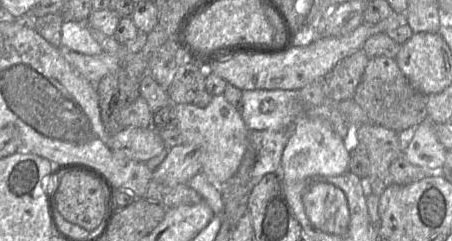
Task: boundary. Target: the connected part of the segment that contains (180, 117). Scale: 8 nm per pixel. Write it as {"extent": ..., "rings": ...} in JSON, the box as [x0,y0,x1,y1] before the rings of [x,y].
{"extent":[174,96,249,186],"rings":[[[213,96],[205,108],[192,103],[174,104],[177,128],[183,136],[183,144],[192,144],[201,151],[201,172],[218,186],[226,183],[238,170],[244,154],[249,148],[249,129],[241,114],[223,96]]]}

